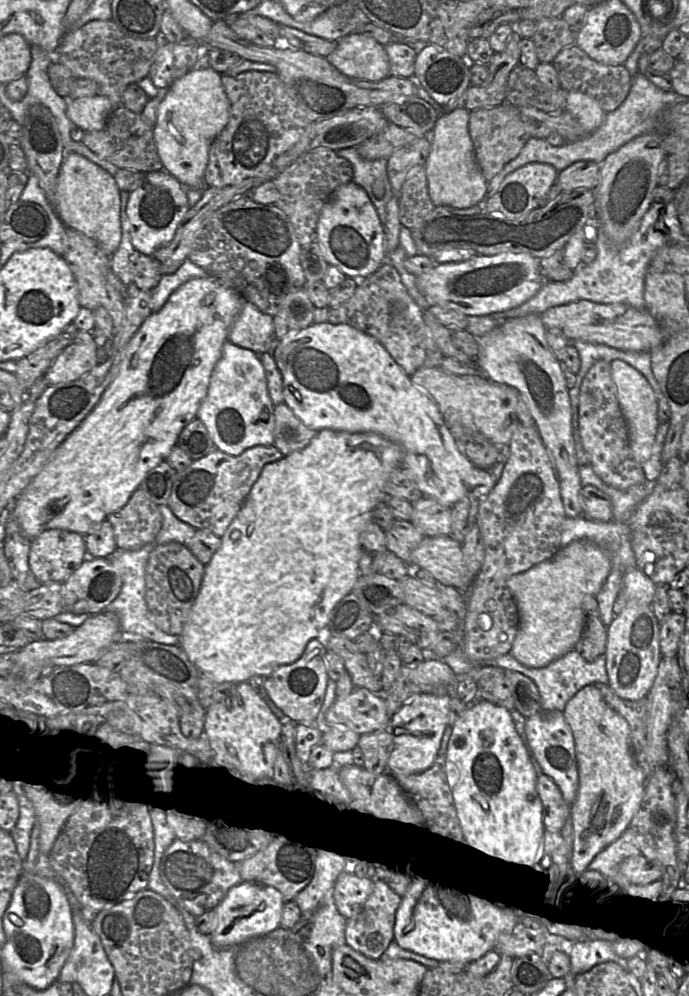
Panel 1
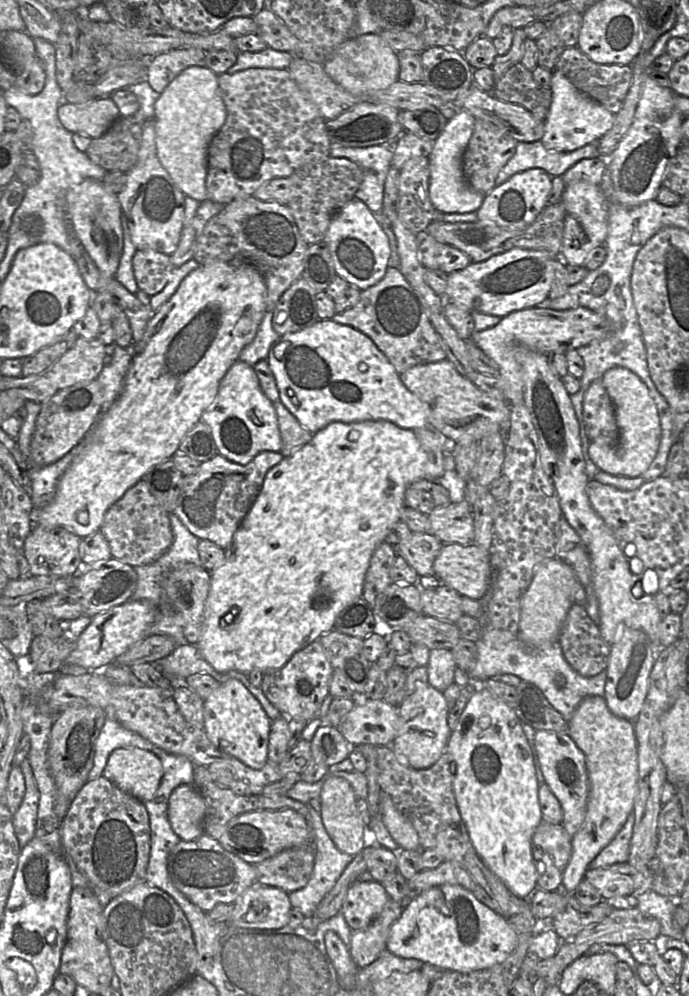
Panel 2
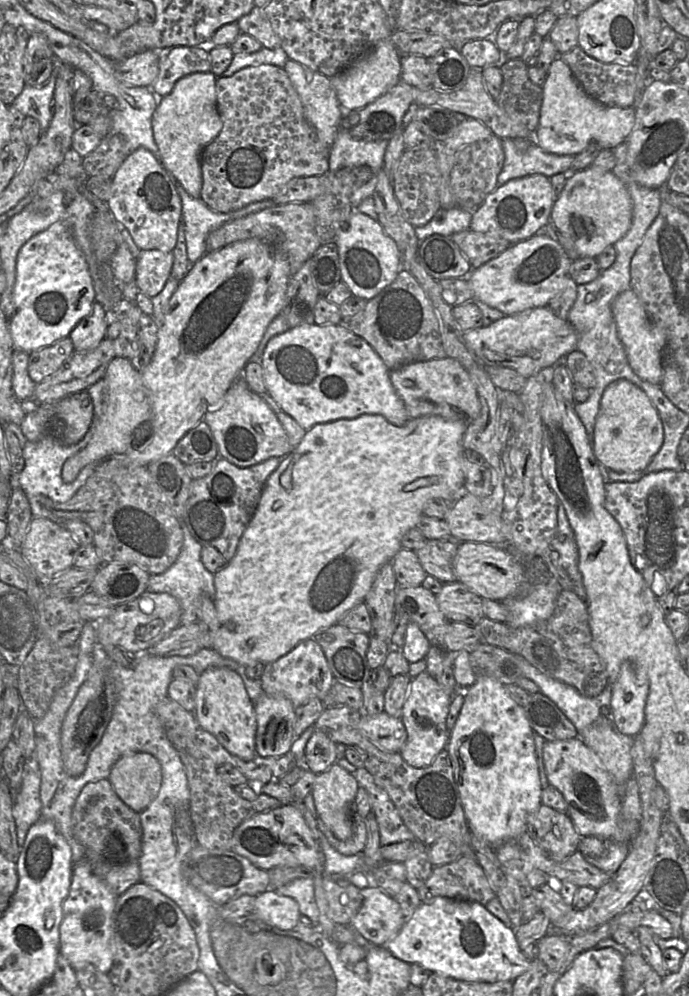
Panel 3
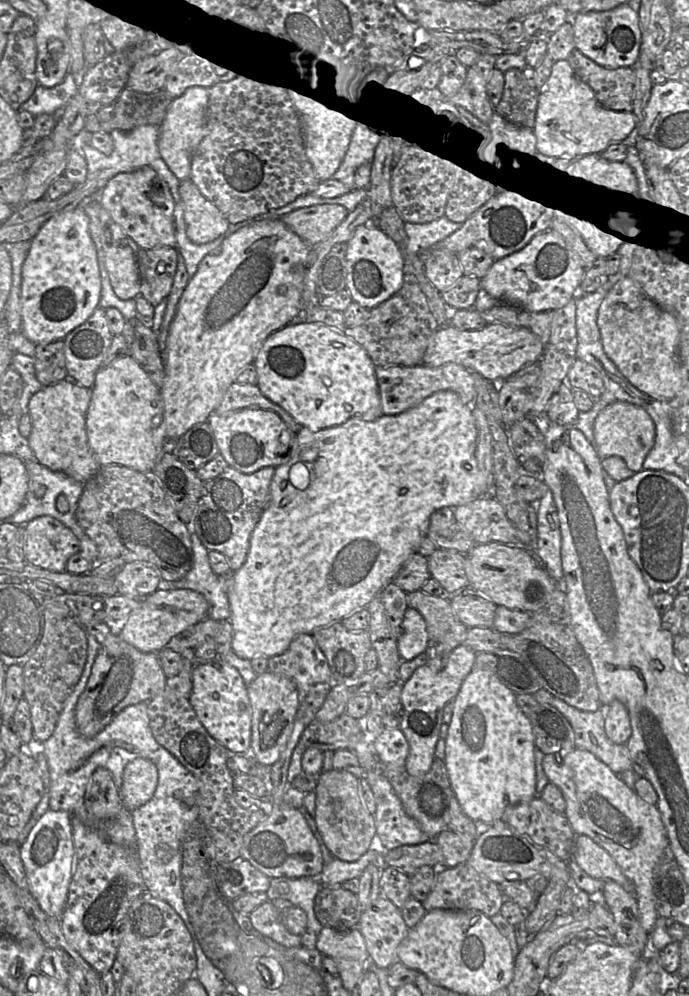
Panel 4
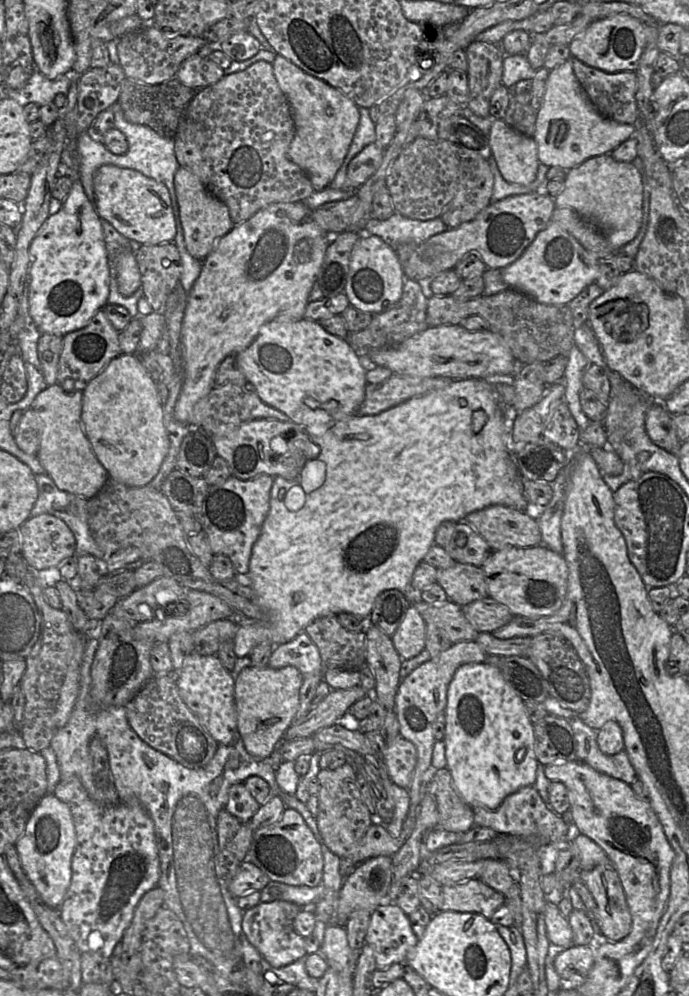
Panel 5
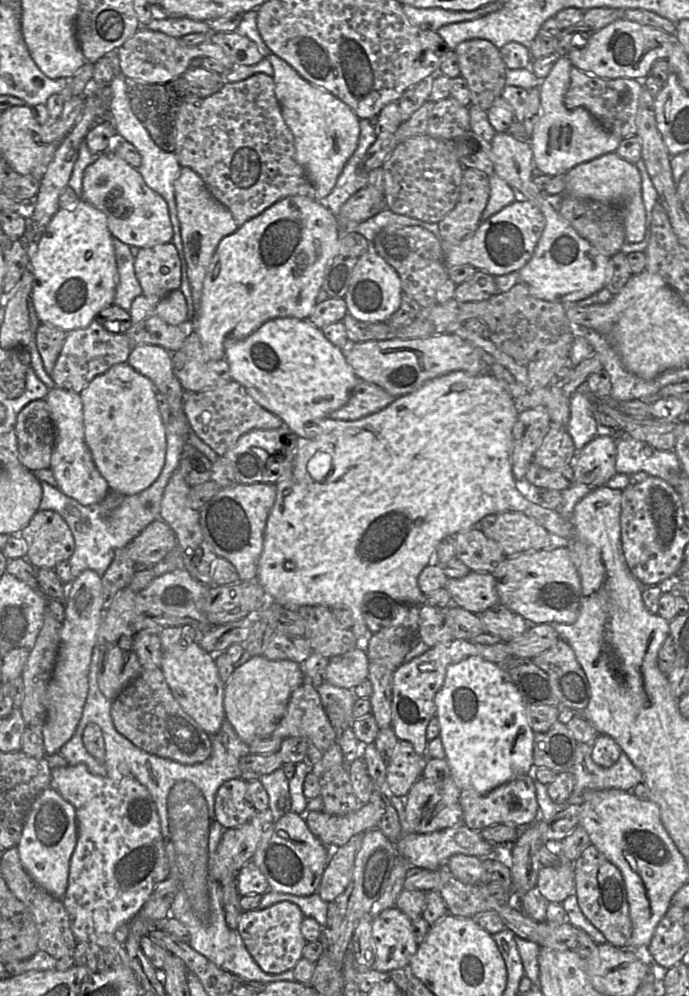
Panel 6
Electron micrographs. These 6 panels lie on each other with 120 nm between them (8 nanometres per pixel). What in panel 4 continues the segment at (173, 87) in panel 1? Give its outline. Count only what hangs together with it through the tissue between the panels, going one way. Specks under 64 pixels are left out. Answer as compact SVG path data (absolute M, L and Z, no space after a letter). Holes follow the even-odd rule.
M191 86L181 96L173 99L168 107L165 119L160 125L159 152L180 181L190 179L192 156L207 134L208 101L209 88Z

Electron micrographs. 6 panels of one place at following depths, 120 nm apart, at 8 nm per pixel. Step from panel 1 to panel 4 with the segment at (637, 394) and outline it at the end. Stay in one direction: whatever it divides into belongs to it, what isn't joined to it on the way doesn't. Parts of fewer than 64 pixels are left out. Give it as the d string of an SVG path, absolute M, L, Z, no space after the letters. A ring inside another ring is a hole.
M616 401L604 407L594 421L594 445L599 457L621 457L634 472L641 471L643 462L655 443L655 424L643 408L624 401Z

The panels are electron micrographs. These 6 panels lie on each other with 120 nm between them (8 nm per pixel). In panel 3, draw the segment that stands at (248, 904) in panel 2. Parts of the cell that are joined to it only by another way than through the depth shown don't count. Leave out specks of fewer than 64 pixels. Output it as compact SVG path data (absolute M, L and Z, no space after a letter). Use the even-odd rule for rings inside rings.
M269 888L256 896L252 915L268 926L281 930L293 930L301 912L298 903L294 899L282 896Z

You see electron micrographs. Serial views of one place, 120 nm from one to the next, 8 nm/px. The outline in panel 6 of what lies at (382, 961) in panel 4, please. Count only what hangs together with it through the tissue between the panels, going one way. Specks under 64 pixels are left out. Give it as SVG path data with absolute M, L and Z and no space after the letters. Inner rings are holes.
M396 907L381 911L372 920L375 960L371 969L389 972L409 966L418 944L410 918Z

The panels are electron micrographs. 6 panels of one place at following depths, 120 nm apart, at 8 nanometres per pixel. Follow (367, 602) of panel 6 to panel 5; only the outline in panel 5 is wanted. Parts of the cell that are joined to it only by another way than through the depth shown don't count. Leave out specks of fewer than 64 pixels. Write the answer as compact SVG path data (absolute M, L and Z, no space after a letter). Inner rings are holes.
M397 589L383 591L375 599L368 623L376 625L391 637L411 604L412 602Z

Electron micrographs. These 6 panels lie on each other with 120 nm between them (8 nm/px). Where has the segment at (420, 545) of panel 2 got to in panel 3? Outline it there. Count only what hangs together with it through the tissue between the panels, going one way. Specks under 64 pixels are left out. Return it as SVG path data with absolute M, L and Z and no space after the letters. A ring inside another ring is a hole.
M427 539L415 552L425 572L442 583L456 581L452 562L457 553L454 540Z

